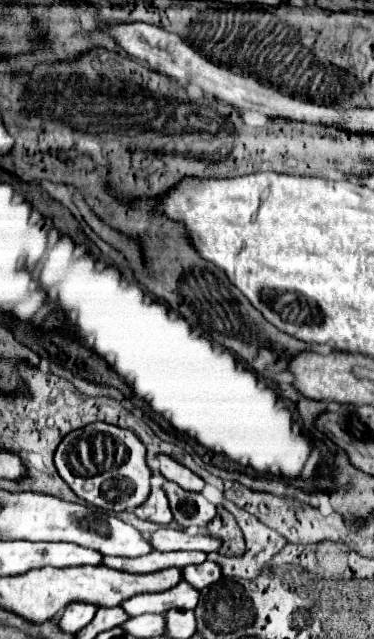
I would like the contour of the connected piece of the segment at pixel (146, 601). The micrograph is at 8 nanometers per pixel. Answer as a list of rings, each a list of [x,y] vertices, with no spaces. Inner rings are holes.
[[[180,581],[176,587],[156,595],[134,595],[132,599],[126,599],[122,607],[130,617],[136,617],[142,613],[164,613],[168,609],[194,609],[196,603],[198,591]]]

